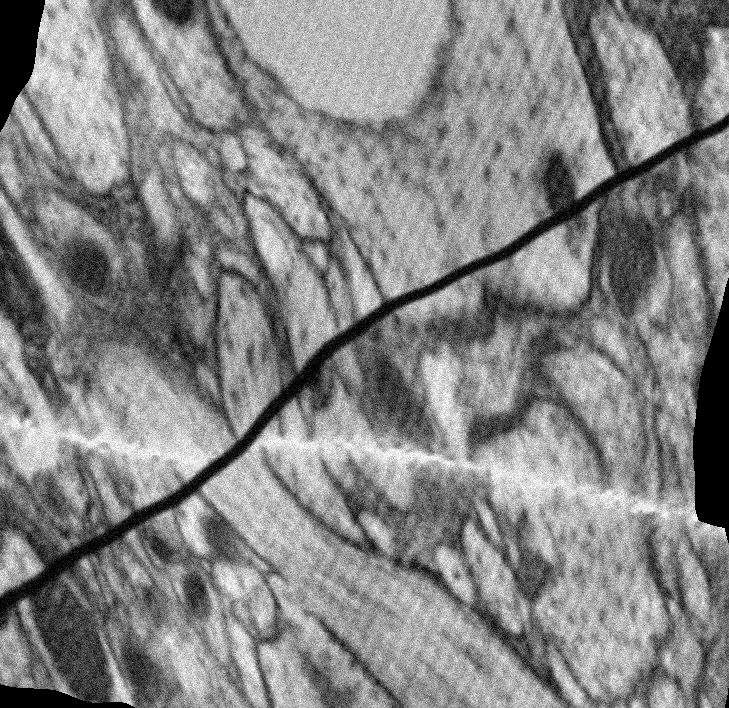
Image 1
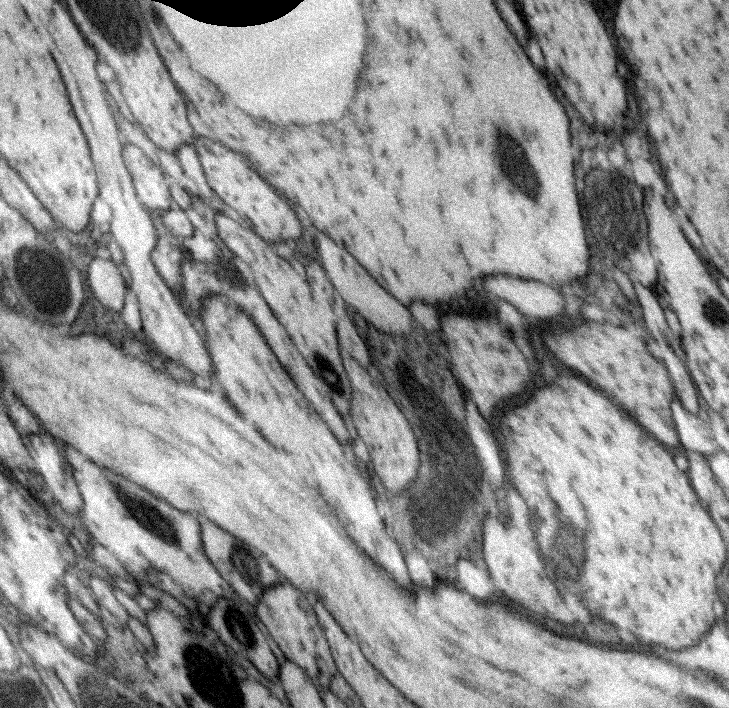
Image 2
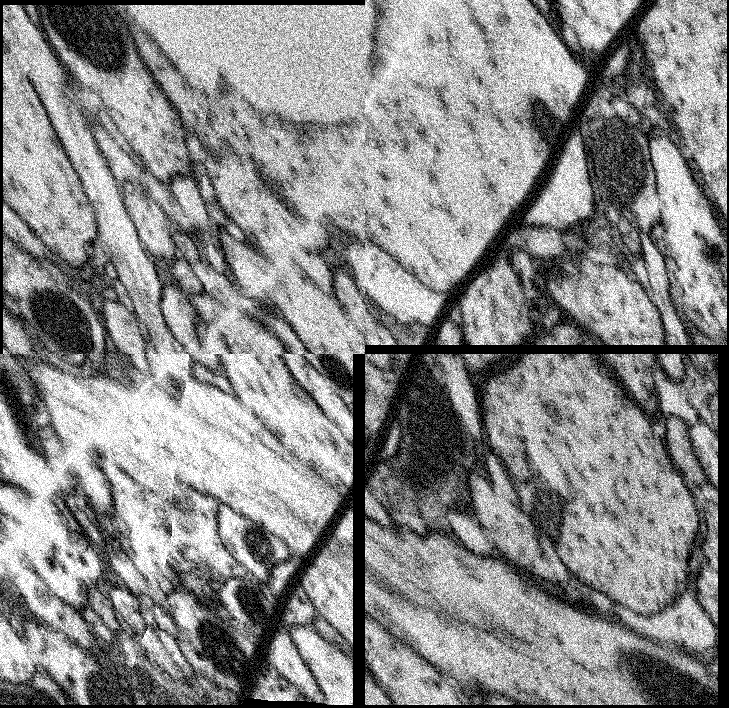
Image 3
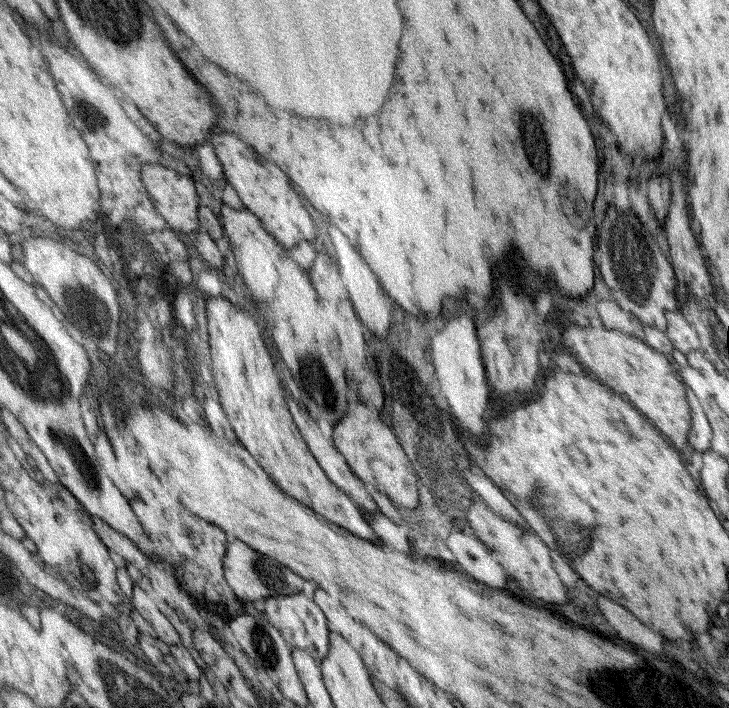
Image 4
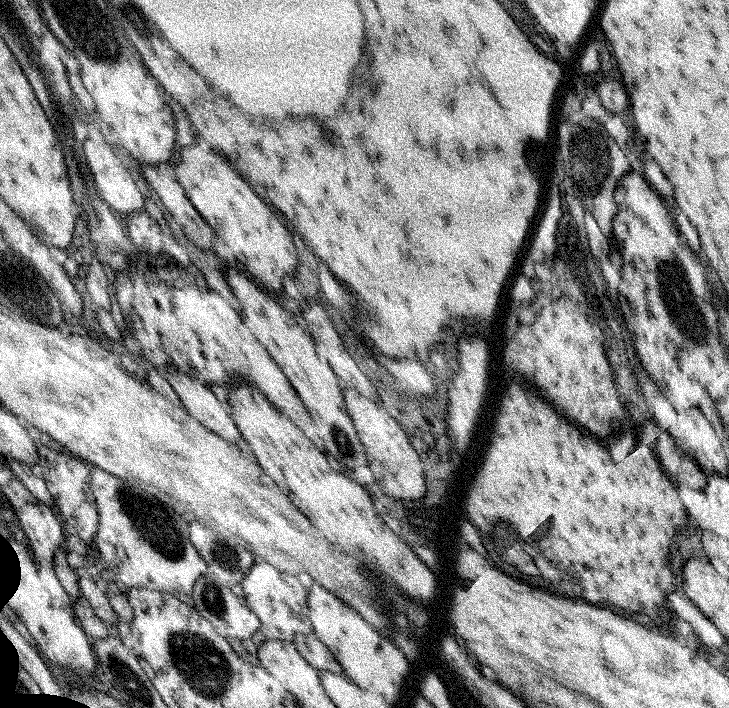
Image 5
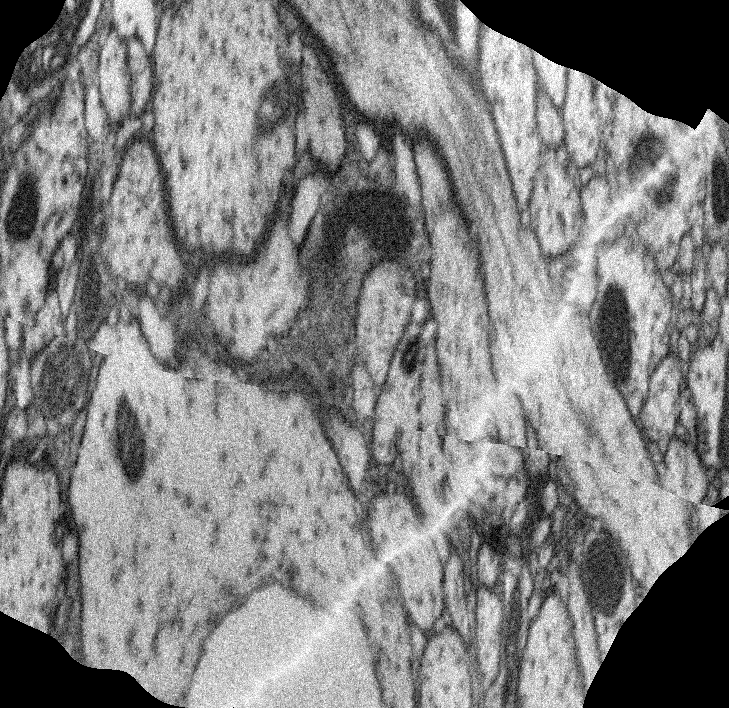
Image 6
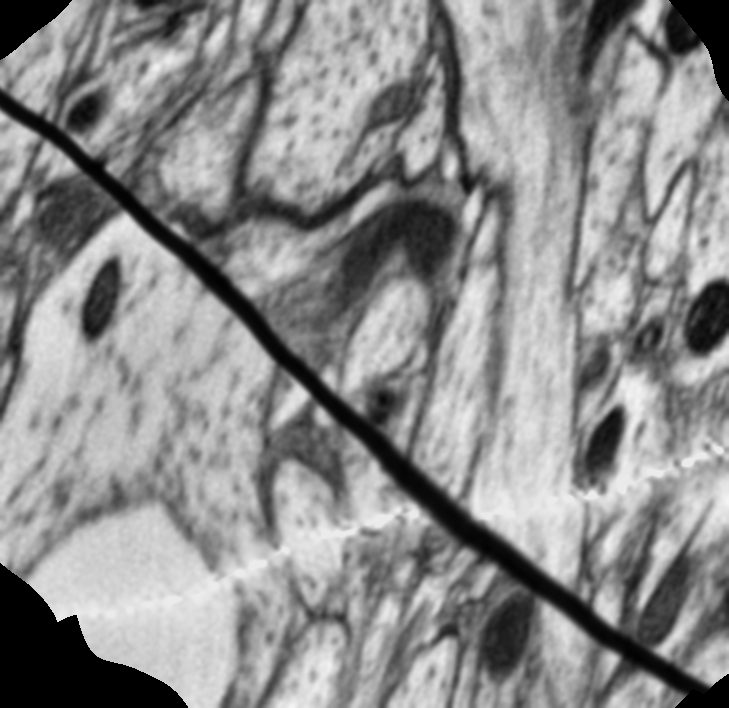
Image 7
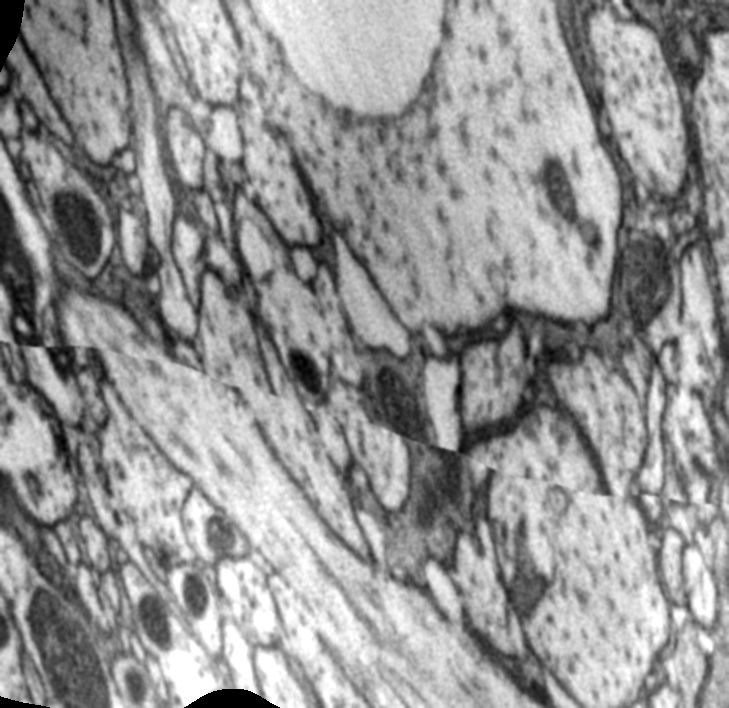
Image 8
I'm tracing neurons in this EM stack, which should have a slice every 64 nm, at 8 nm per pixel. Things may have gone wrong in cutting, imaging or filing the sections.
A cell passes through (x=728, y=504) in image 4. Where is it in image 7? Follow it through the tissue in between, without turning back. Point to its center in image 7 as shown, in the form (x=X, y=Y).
(x=279, y=27)

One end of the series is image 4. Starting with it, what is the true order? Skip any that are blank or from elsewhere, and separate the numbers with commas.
4, 1, 8, 3, 2, 7, 6, 5

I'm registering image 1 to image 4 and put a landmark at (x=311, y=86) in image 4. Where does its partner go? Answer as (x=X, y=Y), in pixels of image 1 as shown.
(x=346, y=90)

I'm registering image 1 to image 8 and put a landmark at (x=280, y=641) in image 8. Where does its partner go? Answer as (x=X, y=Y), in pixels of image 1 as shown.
(x=281, y=633)

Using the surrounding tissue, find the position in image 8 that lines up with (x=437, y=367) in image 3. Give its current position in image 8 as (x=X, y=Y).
(x=427, y=419)

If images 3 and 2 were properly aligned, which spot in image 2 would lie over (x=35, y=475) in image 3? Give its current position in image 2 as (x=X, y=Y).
(x=11, y=448)

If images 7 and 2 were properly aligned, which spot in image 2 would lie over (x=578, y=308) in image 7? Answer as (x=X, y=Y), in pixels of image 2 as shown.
(x=300, y=590)

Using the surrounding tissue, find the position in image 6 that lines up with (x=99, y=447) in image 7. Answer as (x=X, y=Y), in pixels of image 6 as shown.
(x=188, y=564)

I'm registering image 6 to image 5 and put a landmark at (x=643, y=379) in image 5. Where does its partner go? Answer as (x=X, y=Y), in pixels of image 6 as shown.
(x=95, y=172)

